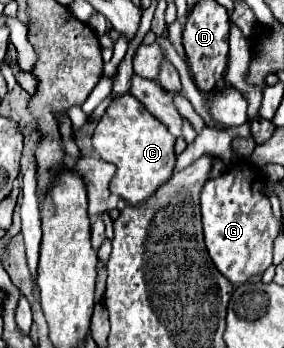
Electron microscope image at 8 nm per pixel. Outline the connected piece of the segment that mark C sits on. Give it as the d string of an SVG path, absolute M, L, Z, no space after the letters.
M132 94L114 96L92 134L92 146L96 154L104 162L116 166L116 174L110 180L110 192L124 198L132 206L146 202L146 198L152 196L156 188L172 176L176 162L174 140L176 138L166 130L166 126L162 126L162 122Z

